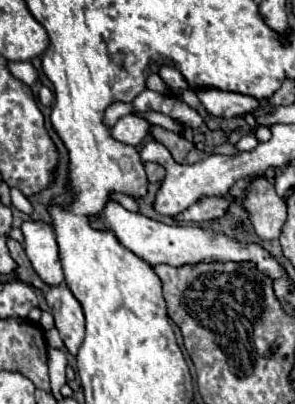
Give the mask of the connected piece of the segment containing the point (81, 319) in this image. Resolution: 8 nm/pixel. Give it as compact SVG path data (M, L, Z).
M65 284L51 286L45 294L45 300L55 316L55 326L69 354L77 354L85 336L85 316L81 304L75 300L71 290Z

